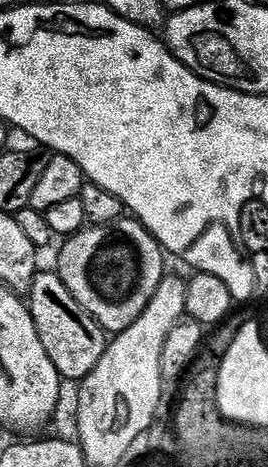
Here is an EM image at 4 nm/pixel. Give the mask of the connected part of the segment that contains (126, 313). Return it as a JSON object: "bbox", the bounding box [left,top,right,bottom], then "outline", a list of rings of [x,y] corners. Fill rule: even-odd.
{"bbox":[55,219,166,335],"outline":[[[122,219],[113,225],[94,225],[85,227],[61,249],[57,257],[55,272],[61,276],[67,291],[89,314],[101,324],[106,334],[116,335],[132,326],[141,313],[151,303],[152,296],[158,290],[160,281],[166,276],[164,271],[165,250],[152,237],[144,225],[136,219]]]}

